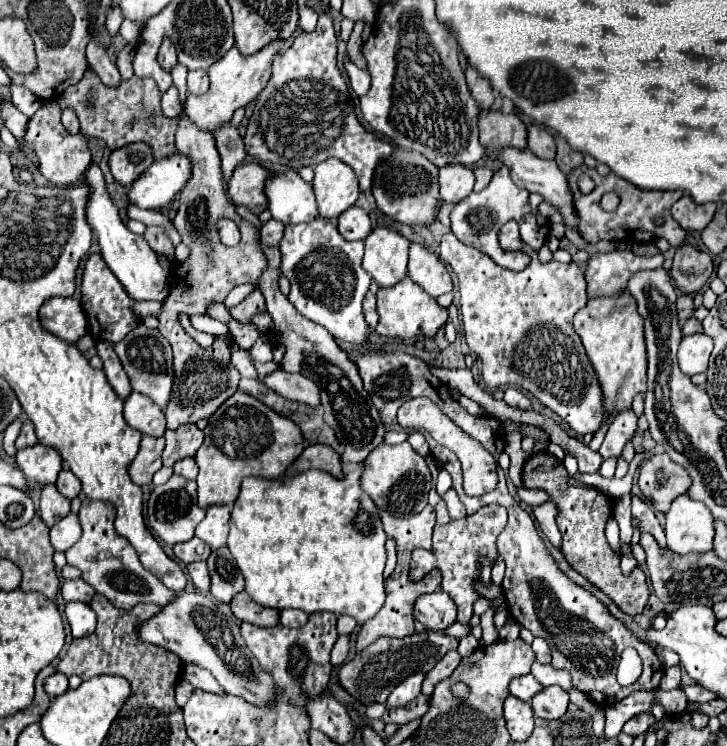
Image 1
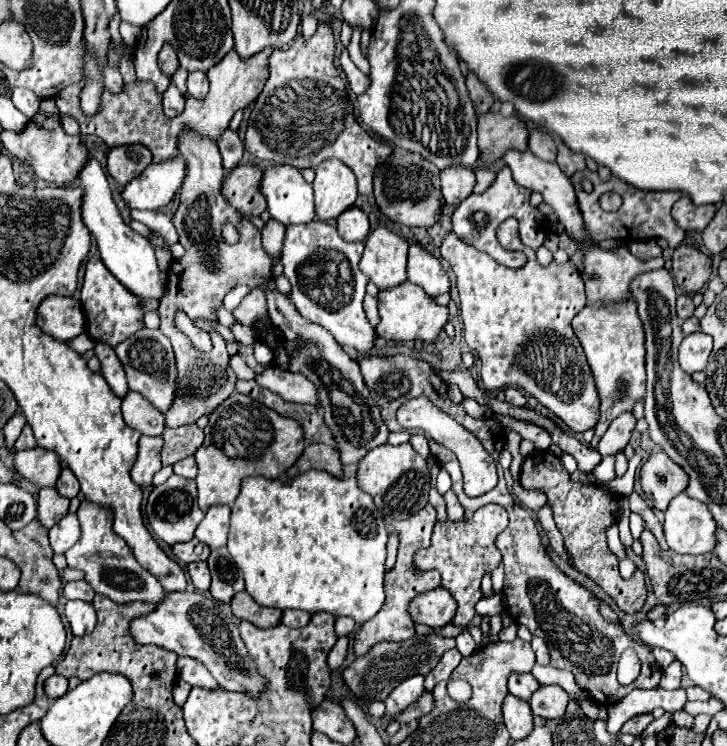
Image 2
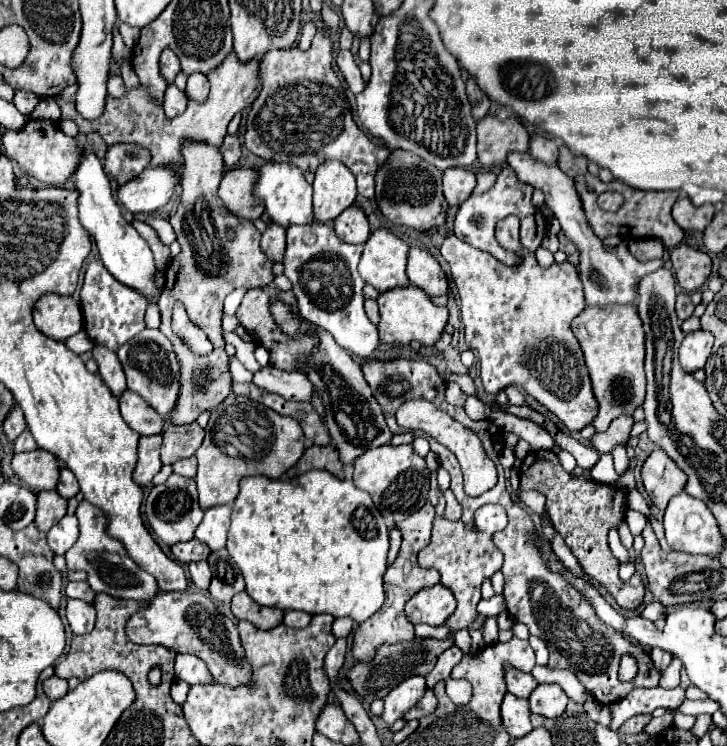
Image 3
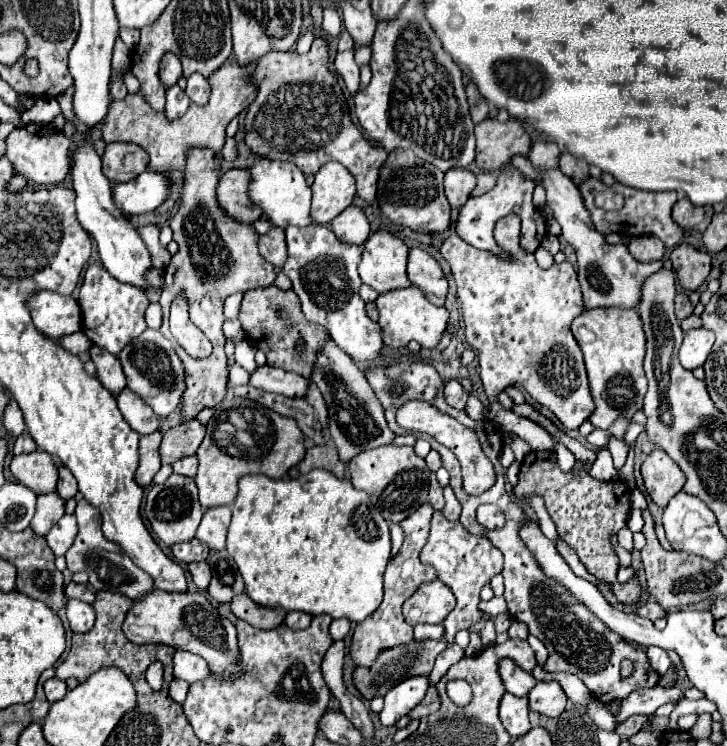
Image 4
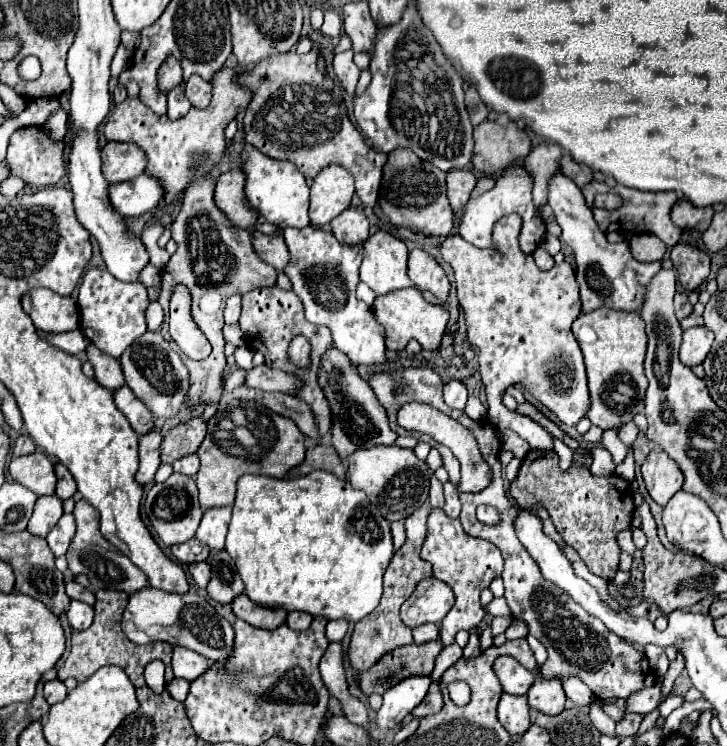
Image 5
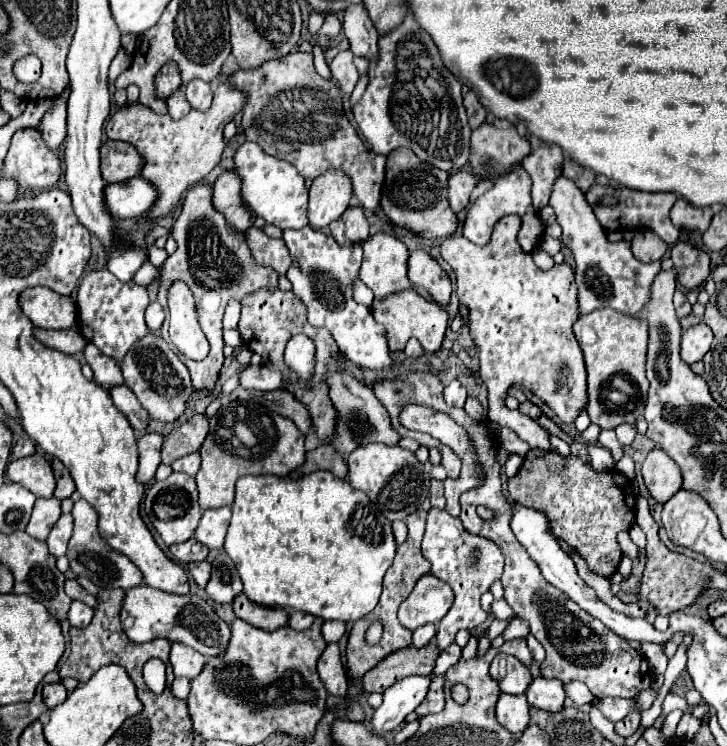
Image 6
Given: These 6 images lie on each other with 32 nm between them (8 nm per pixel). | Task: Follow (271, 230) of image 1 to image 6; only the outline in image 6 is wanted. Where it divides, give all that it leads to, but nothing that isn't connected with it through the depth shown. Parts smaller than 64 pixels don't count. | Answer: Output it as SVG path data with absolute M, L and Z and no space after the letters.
M248 228L244 232L246 236L246 244L256 260L256 264L260 266L268 266L272 270L276 270L280 276L284 276L290 268L290 254L288 248L284 244L284 240L274 240L268 238L262 230L258 228Z

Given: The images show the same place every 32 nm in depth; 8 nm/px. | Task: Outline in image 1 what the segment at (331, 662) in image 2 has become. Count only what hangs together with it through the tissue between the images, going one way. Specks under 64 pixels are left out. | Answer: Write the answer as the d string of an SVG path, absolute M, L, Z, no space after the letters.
M340 636L338 642L334 644L332 656L330 656L330 664L332 664L334 668L342 666L342 662L344 662L344 658L346 658L346 654L348 654L348 642L350 642L348 636Z

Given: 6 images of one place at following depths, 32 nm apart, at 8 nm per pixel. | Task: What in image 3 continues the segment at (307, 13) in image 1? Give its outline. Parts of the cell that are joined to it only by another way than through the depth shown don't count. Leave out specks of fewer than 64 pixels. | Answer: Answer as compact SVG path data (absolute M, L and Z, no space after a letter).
M313 21L306 22L301 30L301 35L298 43L300 50L305 51L309 48L312 39L316 34L316 26Z

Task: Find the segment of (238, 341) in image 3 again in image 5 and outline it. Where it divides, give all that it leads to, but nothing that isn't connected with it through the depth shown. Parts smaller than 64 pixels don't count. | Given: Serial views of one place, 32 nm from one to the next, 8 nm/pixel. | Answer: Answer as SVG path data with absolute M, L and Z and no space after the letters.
M243 344L240 348L236 348L234 352L234 358L236 364L244 370L252 368L252 356L254 356L255 351L250 350L250 347L247 344Z

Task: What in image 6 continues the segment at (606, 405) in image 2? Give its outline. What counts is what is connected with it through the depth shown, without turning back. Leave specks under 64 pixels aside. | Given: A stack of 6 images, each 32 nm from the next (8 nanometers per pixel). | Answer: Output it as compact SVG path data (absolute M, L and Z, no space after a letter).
M604 308L578 318L574 324L574 334L584 352L586 370L588 370L586 412L590 420L600 428L614 428L622 422L634 426L636 418L646 408L646 396L648 396L646 320L628 318L624 314L616 314L612 308Z

